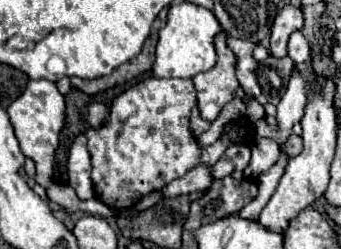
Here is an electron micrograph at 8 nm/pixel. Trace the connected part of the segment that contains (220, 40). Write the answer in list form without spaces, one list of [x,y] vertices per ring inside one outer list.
[[[220,32],[214,38],[218,62],[212,70],[196,74],[192,78],[196,92],[198,92],[198,108],[204,120],[214,122],[220,114],[220,110],[226,106],[226,102],[232,100],[238,80],[234,74],[234,54],[226,46],[226,34]]]

